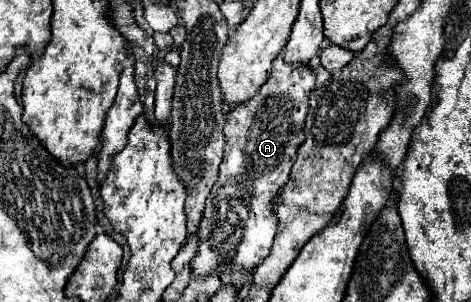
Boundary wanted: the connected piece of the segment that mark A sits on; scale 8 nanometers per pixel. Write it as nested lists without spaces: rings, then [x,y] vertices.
[[[282,56],[276,58],[274,70],[268,82],[248,100],[232,108],[226,116],[226,154],[220,164],[220,178],[216,182],[216,192],[210,192],[206,200],[206,210],[200,222],[200,242],[198,252],[192,258],[192,278],[204,280],[214,272],[234,270],[234,272],[252,272],[268,256],[274,234],[276,234],[276,216],[272,216],[270,206],[278,190],[288,182],[292,164],[296,162],[296,152],[304,142],[304,118],[308,114],[308,96],[316,76],[306,64],[286,64]]]

